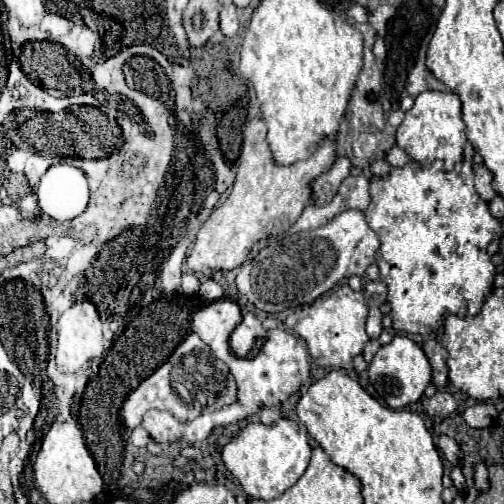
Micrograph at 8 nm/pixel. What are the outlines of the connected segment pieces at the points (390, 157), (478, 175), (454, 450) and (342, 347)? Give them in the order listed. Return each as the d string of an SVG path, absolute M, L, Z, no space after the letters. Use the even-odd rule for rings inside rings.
M393 145L393 147L389 149L389 153L387 153L387 161L391 163L391 167L405 167L405 163L409 163L411 157L409 157L401 147Z
M485 165L475 171L475 189L483 201L491 201L497 195L493 189L493 173Z
M439 435L439 449L443 451L443 455L447 457L447 461L451 465L459 465L461 463L461 449L459 449L455 439L451 439L447 435Z
M347 283L341 287L335 287L327 291L325 295L317 297L313 303L295 307L287 315L287 331L291 335L297 335L305 341L309 356L313 357L313 363L319 367L331 367L331 369L351 369L353 357L363 353L365 343L369 341L369 335L365 333L365 319L367 319L367 305L361 291L353 291Z

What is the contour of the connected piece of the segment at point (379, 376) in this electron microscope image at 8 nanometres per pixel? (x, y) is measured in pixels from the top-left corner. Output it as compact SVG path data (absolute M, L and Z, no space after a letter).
M393 337L389 345L379 347L377 355L369 363L369 381L379 393L379 397L393 409L403 409L411 403L417 403L431 381L431 367L423 349L407 337Z

